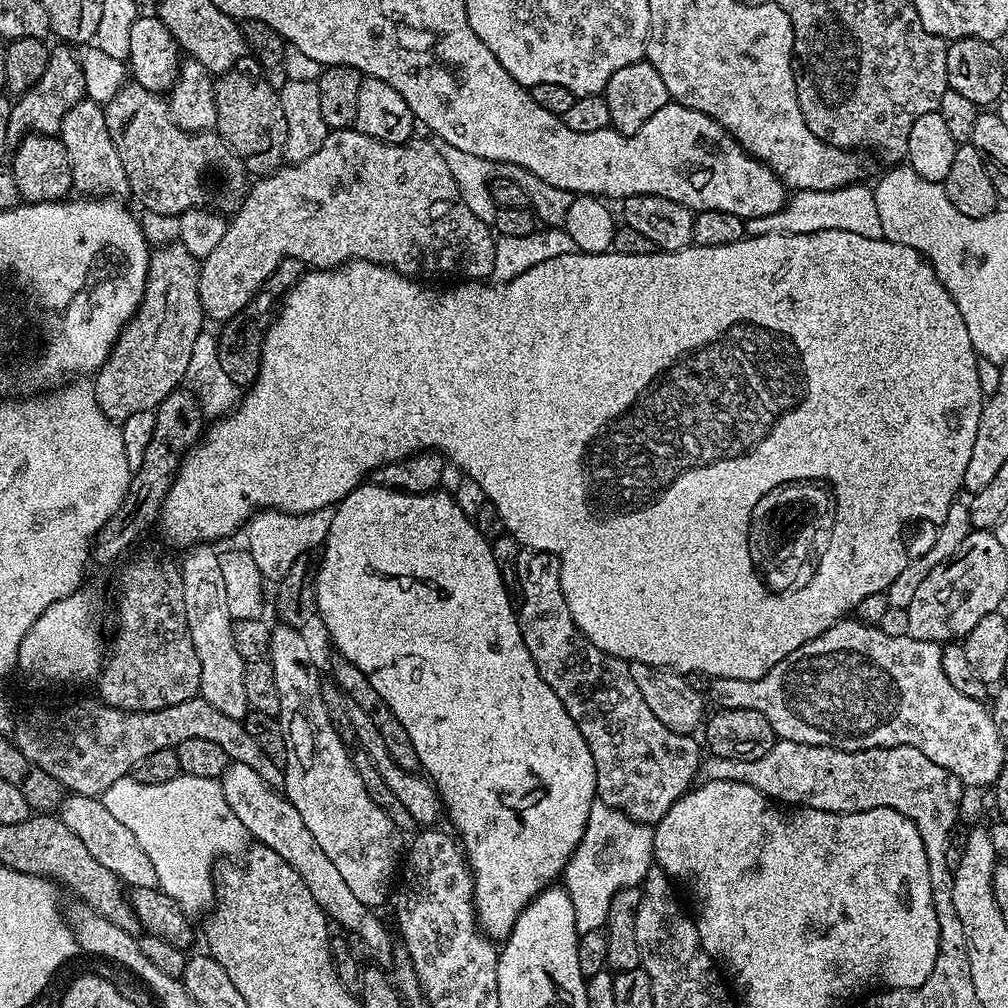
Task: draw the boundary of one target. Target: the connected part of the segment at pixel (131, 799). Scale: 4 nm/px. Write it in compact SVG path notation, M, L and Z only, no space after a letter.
M131 775L118 778L118 782L114 782L114 786L110 786L105 790L102 797L106 810L110 810L110 814L114 814L114 818L118 818L118 822L122 822L122 826L126 826L126 830L130 830L130 834L134 834L134 838L138 838L138 846L142 846L142 850L146 850L146 858L150 858L150 862L154 866L156 874L156 883L160 891L165 892L170 898L179 900L180 907L189 914L195 914L199 908L209 904L214 898L214 888L212 892L212 866L216 862L216 858L222 852L241 852L249 845L250 837L248 832L242 826L242 822L238 822L234 810L230 810L230 802L226 802L226 794L220 789L219 779L211 780L210 778L198 778L197 776L180 775L170 782L162 782L161 784L143 784L138 782Z

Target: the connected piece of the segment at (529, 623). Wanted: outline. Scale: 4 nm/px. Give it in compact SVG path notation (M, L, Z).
M524 548L516 556L516 573L520 589L518 619L522 642L526 642L526 650L530 650L534 666L538 666L538 674L542 674L546 686L558 694L566 714L570 714L582 738L586 738L586 746L590 746L599 803L625 812L643 824L656 825L666 810L670 810L670 806L674 806L674 802L678 802L678 798L693 787L696 772L698 776L702 768L701 741L695 735L662 726L662 722L654 718L650 706L646 706L634 678L630 678L629 661L598 650L598 646L594 646L594 642L590 642L582 630L578 630L570 614L570 606L566 606L566 598L562 594L560 559L549 552Z

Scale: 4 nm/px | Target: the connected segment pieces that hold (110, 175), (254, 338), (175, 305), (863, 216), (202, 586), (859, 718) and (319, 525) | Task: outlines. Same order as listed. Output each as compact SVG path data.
M87 98L76 103L63 119L58 138L66 146L67 157L71 160L72 187L77 193L84 196L123 196L129 193L126 170L110 138L101 105Z
M286 258L282 262L278 262L274 274L270 274L270 278L264 280L260 291L252 299L251 304L244 307L243 313L223 321L221 328L224 329L218 332L216 349L218 350L218 362L222 366L222 370L226 370L230 382L234 382L237 386L251 386L255 382L260 369L262 340L261 333L259 331L256 333L256 327L259 326L263 316L271 317L273 315L274 309L283 301L285 294L303 278L305 271L306 265L298 258Z
M178 242L167 244L164 247L157 247L155 251L148 257L148 277L146 278L146 286L144 287L144 297L138 306L138 310L133 314L132 319L123 330L120 331L120 336L116 340L116 345L112 347L112 352L108 355L108 361L98 369L94 379L96 384L91 385L93 394L96 395L98 406L102 410L102 414L106 414L106 418L113 422L123 422L129 420L134 414L139 412L151 412L159 408L160 403L171 394L177 391L184 384L184 375L186 374L186 366L190 366L190 354L194 354L194 342L198 342L198 334L205 327L206 317L200 299L198 298L198 278L200 277L201 261L195 260L186 250L186 246L182 246Z
M861 183L835 188L832 191L795 191L782 207L788 212L788 228L780 228L782 233L817 233L818 230L847 230L862 237L882 238L882 222L879 219L874 190Z
M211 543L194 544L183 553L184 561L181 559L178 564L186 598L186 626L190 626L190 642L194 642L194 650L202 666L198 696L226 714L226 718L243 721L250 711L244 673L246 659L238 654L234 644L234 621L226 602L226 582L222 579L220 552L212 548L215 547Z
M845 618L834 626L830 626L830 630L818 634L818 638L814 638L810 642L798 646L798 650L786 654L786 658L782 658L782 662L778 662L772 667L761 680L743 680L742 678L722 678L718 676L713 679L706 696L711 703L712 700L716 703L717 709L758 710L766 718L766 722L770 722L770 726L776 732L777 737L782 740L793 740L803 744L825 744L827 748L841 748L847 752L861 752L871 748L897 748L903 744L911 748L920 748L922 754L926 754L926 758L930 758L930 762L938 762L938 766L942 766L947 772L953 772L960 779L961 784L969 789L984 790L996 783L998 774L1006 762L1006 756L1004 756L1006 745L998 734L998 726L994 726L991 711L981 701L970 698L966 694L960 693L959 690L954 690L954 686L946 678L946 673L942 671L940 650L941 645L934 642L916 640L910 635L891 636L890 634L882 634L879 626L862 624L855 618Z
M323 508L301 516L275 510L260 510L253 515L246 525L246 533L248 532L246 551L254 558L254 566L258 566L265 581L279 582L286 578L286 574L290 574L290 566L294 566L298 558L315 553L323 545L330 530L332 513L332 508Z

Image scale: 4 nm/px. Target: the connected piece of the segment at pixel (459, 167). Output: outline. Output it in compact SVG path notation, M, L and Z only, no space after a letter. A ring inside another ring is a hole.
M434 138L432 142L435 150L445 160L446 166L450 169L450 174L454 177L454 182L458 186L459 193L462 194L463 201L469 206L470 212L475 217L481 218L489 226L496 223L497 206L493 202L491 185L496 179L515 181L526 194L530 194L530 206L535 212L537 219L547 227L561 227L568 214L570 205L575 197L575 193L559 190L556 186L551 186L548 182L543 182L536 174L530 173L525 167L514 166L512 163L496 164L495 161L479 158L474 154L460 151L456 146L451 146L450 142L444 139Z

